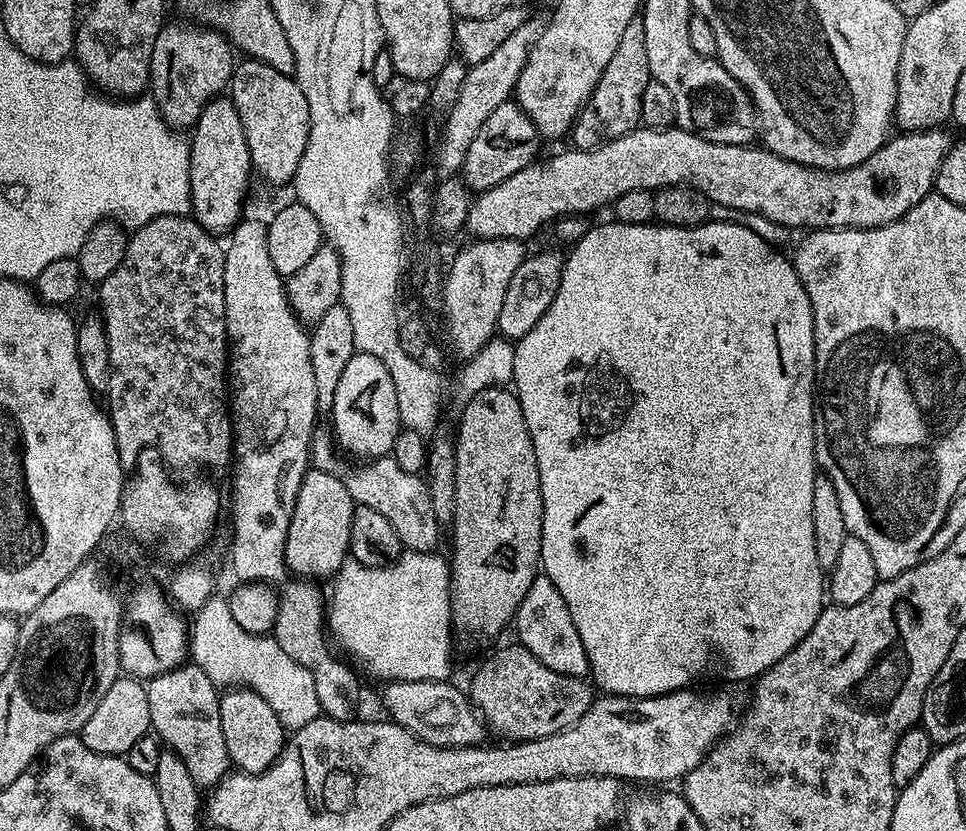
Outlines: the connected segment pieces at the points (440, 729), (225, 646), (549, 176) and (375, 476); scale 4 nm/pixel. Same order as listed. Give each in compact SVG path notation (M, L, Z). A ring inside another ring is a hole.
M393 680L385 683L384 708L393 724L400 724L420 740L439 748L470 748L485 743L486 724L481 713L467 695L464 696L448 680Z
M213 598L206 602L194 613L194 619L190 624L190 660L197 664L204 671L206 678L210 678L212 683L217 686L239 686L249 688L258 693L278 714L280 721L284 723L285 729L295 730L306 726L314 717L321 715L318 702L318 695L315 689L315 680L310 669L304 665L299 665L294 659L290 658L278 646L278 642L272 634L259 636L253 632L242 630L238 622L234 622L234 617L230 615L230 606L227 599Z
M637 126L597 148L560 152L549 160L537 158L518 174L473 199L466 232L480 239L527 241L543 224L595 208L606 209L627 191L659 190L672 185L698 189L709 202L732 208L736 214L762 215L789 230L877 228L902 218L933 191L938 166L950 139L943 127L893 135L866 162L840 172L811 168L783 160L763 146L710 142L697 132L673 126Z
M317 427L312 433L311 465L336 475L345 484L356 504L370 506L370 510L378 510L382 518L392 523L405 549L413 552L436 552L439 549L442 525L434 514L434 502L430 502L428 485L420 476L402 470L402 466L398 466L398 462L390 454L361 463L361 468L348 468L343 458L345 459L338 451L333 433L327 427Z

